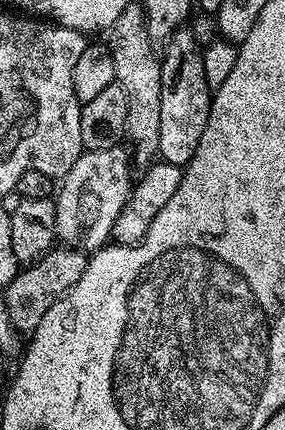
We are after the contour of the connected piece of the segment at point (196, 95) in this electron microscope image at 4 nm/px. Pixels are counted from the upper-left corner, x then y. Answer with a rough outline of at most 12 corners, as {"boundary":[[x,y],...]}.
{"boundary":[[181,28],[161,54],[158,157],[187,166],[213,91]]}

